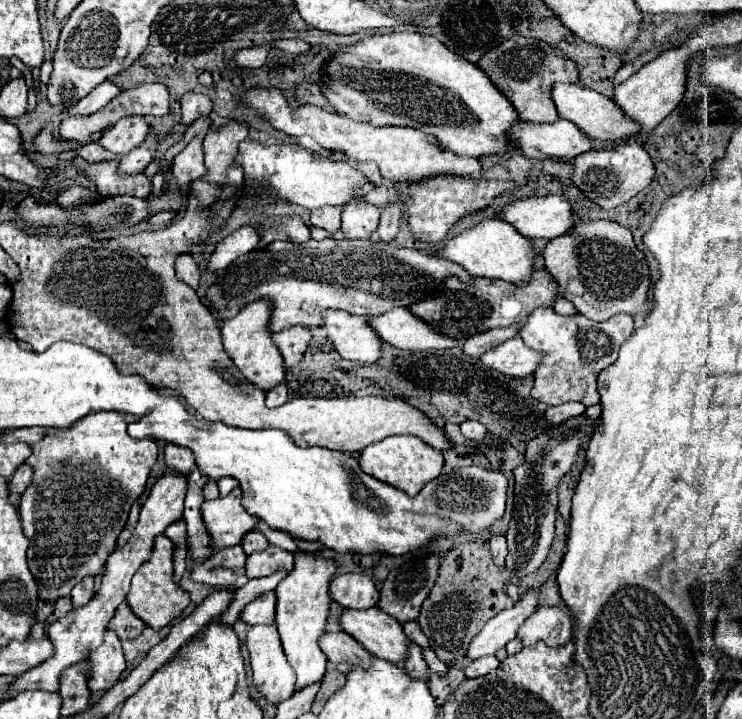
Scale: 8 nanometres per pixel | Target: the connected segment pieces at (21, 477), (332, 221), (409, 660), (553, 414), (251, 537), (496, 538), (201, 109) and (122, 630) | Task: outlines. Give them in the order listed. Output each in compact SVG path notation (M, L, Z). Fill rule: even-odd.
M24 463L22 467L18 467L16 473L14 473L14 477L10 479L10 493L22 495L28 489L28 485L32 483L32 475L34 473L32 473L32 467L28 463Z
M320 207L314 209L310 215L310 223L314 227L322 227L330 233L336 233L340 229L340 207Z
M408 639L408 651L406 651L406 659L402 661L402 667L404 667L414 679L420 677L420 679L428 681L428 665L426 665L424 659L422 659L422 649L420 649L414 641L410 641L410 639Z
M562 403L558 407L548 407L544 411L544 419L552 425L558 425L570 417L576 417L576 415L582 415L586 411L586 407L582 403Z
M256 529L248 531L242 539L242 549L246 551L246 555L250 555L252 551L264 551L264 547L268 547L268 539Z
M492 535L490 541L488 541L488 545L490 545L490 551L492 551L494 563L496 563L498 567L504 567L504 559L506 559L506 555L508 555L508 547L506 547L504 535Z
M186 93L182 99L182 123L190 125L194 119L198 119L200 115L208 115L212 111L212 101L208 95L204 93Z
M126 601L120 603L120 607L116 609L116 615L114 615L112 621L108 623L108 629L112 629L112 631L118 635L120 641L138 637L144 627L146 627L146 623L132 613L132 609L128 607Z

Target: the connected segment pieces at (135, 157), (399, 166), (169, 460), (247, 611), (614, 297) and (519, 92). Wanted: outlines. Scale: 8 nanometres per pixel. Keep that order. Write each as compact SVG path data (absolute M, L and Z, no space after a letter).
M138 145L138 147L134 147L132 151L128 151L118 161L118 173L120 175L136 175L136 173L142 173L152 159L154 159L152 151L148 147L144 147L144 145Z
M254 87L248 89L242 97L244 105L252 107L264 121L268 121L274 129L298 137L310 135L318 145L328 151L340 151L346 159L356 163L376 163L382 177L390 183L420 183L422 179L432 179L436 175L454 175L454 177L470 177L478 175L482 165L474 157L460 157L452 151L438 147L432 135L416 131L412 127L374 127L368 121L356 121L344 113L330 113L316 105L288 105L284 93L280 89Z
M166 447L164 463L178 475L188 475L196 469L196 463L192 463L192 451L184 451L184 447Z
M268 593L268 595L260 595L254 601L250 601L242 613L240 613L240 621L248 623L248 625L256 625L256 623L272 623L274 621L274 611L276 611L276 595Z
M590 219L590 221L578 221L574 223L572 231L568 235L554 237L542 251L542 257L546 261L546 269L552 275L552 279L558 283L558 293L574 303L576 311L586 315L592 321L604 321L616 313L630 313L636 315L638 311L646 311L644 303L648 297L650 277L648 277L648 265L644 255L636 249L630 229L622 227L616 221L608 219Z
M516 37L516 39L504 41L502 45L490 49L486 53L478 61L478 67L506 95L506 99L518 111L520 119L532 121L532 123L548 123L558 117L558 111L556 111L556 107L552 107L552 99L550 99L552 83L556 83L556 81L578 83L576 65L570 59L558 55L546 43L536 41L532 37Z

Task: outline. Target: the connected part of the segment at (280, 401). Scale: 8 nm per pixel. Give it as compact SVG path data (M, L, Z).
M276 385L272 391L266 393L266 405L268 407L280 407L288 401L288 391L286 391L286 385Z

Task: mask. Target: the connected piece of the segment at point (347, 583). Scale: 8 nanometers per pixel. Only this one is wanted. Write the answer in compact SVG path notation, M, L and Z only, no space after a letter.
M342 573L330 583L332 599L346 609L368 609L380 599L372 579L364 573Z

